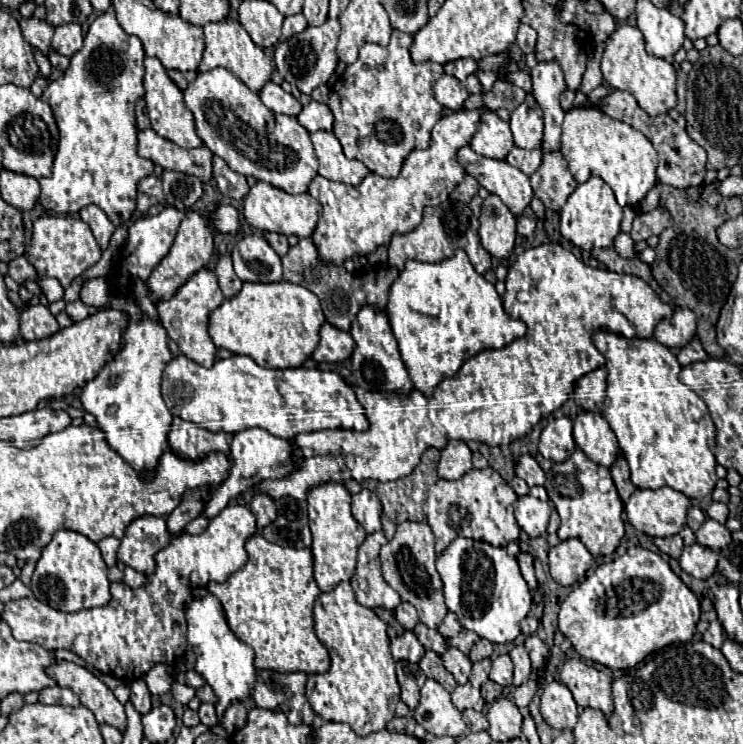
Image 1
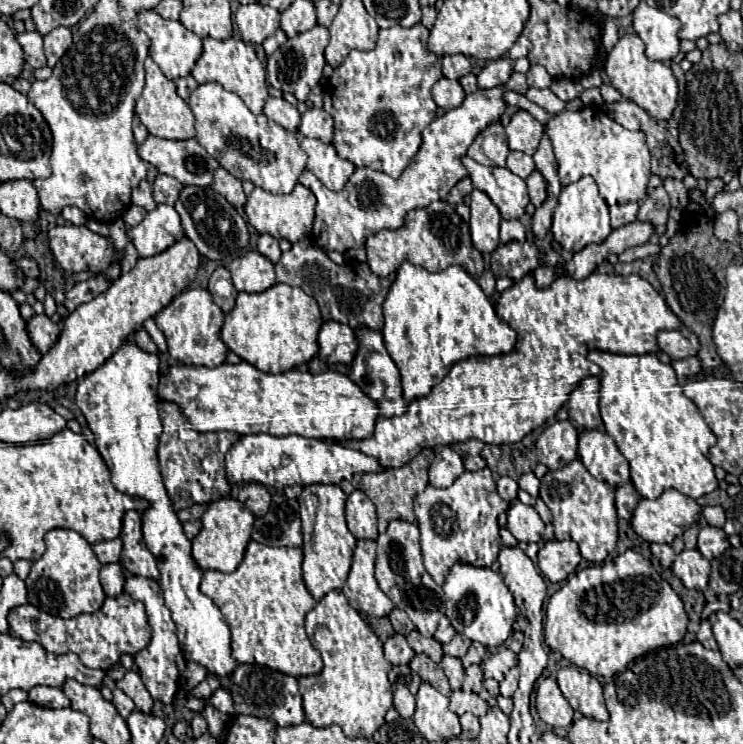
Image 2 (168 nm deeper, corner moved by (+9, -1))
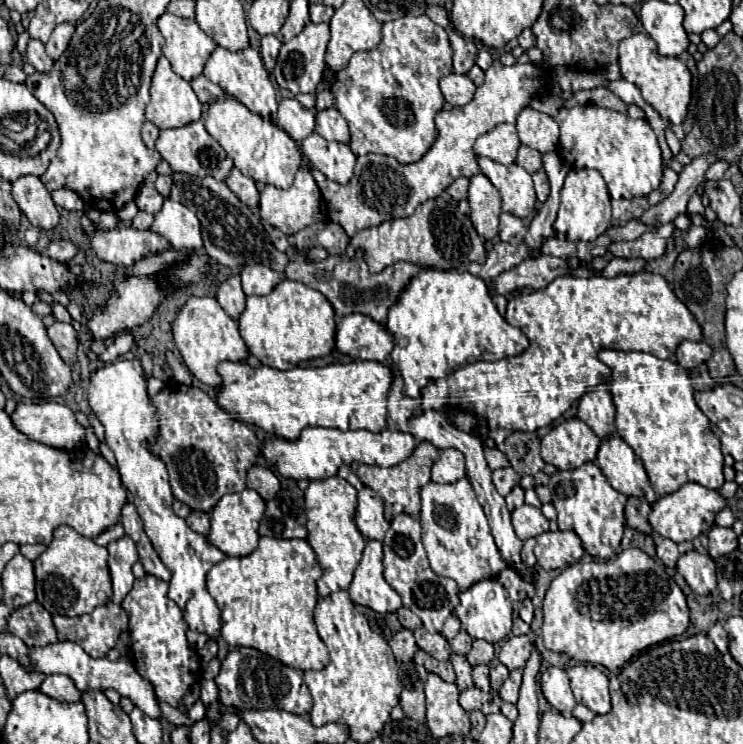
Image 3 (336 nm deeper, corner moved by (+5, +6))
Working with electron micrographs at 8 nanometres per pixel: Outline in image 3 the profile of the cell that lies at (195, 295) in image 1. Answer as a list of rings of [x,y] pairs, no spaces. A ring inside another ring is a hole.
[[[188,298],[186,306],[178,312],[174,324],[172,324],[172,332],[174,332],[174,342],[188,366],[188,370],[206,386],[218,390],[222,388],[222,380],[218,374],[218,364],[224,360],[230,362],[244,362],[248,358],[248,346],[244,344],[240,332],[238,332],[238,324],[222,310],[222,306],[218,304],[216,298]]]

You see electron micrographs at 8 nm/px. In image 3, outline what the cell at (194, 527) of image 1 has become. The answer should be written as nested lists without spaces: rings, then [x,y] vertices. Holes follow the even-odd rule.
[[[190,512],[190,516],[186,518],[186,524],[198,534],[206,536],[210,532],[210,516],[206,512]]]

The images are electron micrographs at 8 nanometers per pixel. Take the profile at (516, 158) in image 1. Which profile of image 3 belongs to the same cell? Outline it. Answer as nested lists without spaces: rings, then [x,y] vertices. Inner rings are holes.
[[[520,146],[516,164],[520,164],[526,172],[534,174],[536,170],[542,168],[542,156],[540,156],[538,150],[534,150],[534,148],[530,148],[530,146]]]

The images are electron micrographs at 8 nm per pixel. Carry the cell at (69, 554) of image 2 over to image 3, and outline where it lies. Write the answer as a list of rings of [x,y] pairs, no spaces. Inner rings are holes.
[[[60,526],[48,550],[34,560],[36,568],[36,600],[50,612],[60,616],[90,614],[96,606],[112,598],[112,578],[108,570],[108,552],[92,538],[86,538],[70,526]]]

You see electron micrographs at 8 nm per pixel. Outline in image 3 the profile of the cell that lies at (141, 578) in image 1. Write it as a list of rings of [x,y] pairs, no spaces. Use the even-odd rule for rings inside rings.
[[[154,576],[136,580],[132,590],[122,600],[122,608],[128,614],[128,632],[132,638],[130,658],[148,682],[152,682],[158,698],[174,708],[180,708],[184,694],[200,682],[200,660],[186,640],[188,624],[182,610],[168,598],[168,584]]]

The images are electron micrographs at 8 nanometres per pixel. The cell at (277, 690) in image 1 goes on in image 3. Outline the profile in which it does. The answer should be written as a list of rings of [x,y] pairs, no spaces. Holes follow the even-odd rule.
[[[234,648],[224,658],[218,676],[214,678],[220,702],[230,710],[268,710],[278,708],[292,714],[308,714],[312,708],[312,696],[302,680],[302,672],[288,668],[286,664],[274,660],[256,648]]]

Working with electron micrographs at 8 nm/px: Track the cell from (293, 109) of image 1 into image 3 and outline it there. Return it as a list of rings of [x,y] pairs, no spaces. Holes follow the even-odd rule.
[[[284,98],[278,104],[278,124],[296,140],[302,142],[316,128],[316,116],[294,98]]]

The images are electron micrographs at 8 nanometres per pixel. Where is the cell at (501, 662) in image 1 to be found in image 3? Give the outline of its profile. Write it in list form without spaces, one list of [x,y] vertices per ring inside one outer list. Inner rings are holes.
[[[522,634],[522,636],[512,636],[508,638],[502,648],[500,648],[500,662],[508,668],[508,670],[516,670],[516,668],[524,668],[524,664],[528,662],[528,656],[534,648],[532,636]]]

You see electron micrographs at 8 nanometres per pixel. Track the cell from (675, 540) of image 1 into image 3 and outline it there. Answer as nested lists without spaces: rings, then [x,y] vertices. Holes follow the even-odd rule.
[[[658,538],[656,540],[656,554],[664,562],[664,566],[668,566],[668,568],[674,568],[678,558],[680,558],[678,546],[672,540],[668,540],[668,538]]]

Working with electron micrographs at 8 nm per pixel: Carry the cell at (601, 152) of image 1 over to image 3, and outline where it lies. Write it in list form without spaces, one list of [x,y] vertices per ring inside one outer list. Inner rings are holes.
[[[600,106],[562,108],[556,116],[560,126],[560,156],[572,168],[594,168],[608,184],[612,198],[642,198],[662,182],[662,152],[654,130],[646,120],[634,120],[626,112]]]

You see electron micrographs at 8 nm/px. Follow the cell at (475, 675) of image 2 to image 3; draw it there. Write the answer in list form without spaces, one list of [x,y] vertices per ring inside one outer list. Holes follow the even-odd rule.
[[[474,666],[472,670],[474,676],[474,684],[482,690],[482,692],[490,692],[490,678],[488,678],[488,666]]]

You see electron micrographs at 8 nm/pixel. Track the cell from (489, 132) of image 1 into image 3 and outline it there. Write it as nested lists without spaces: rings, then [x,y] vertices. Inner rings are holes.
[[[498,124],[494,130],[480,136],[474,144],[476,156],[486,156],[500,164],[512,164],[520,148],[520,138],[514,124]]]

